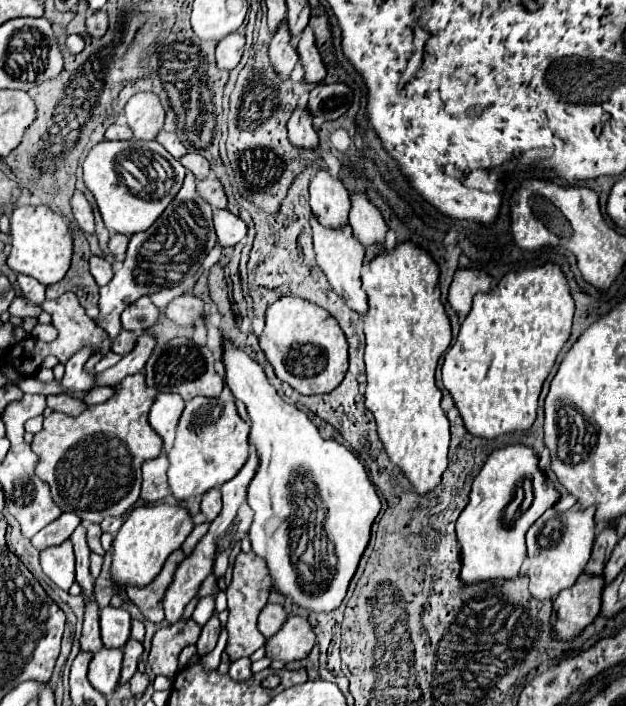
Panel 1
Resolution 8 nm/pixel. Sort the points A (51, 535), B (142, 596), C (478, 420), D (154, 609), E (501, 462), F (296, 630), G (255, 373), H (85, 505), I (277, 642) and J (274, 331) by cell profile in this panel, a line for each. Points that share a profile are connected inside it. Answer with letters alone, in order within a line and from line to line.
A
B D
C
E
F I
G
H
J

